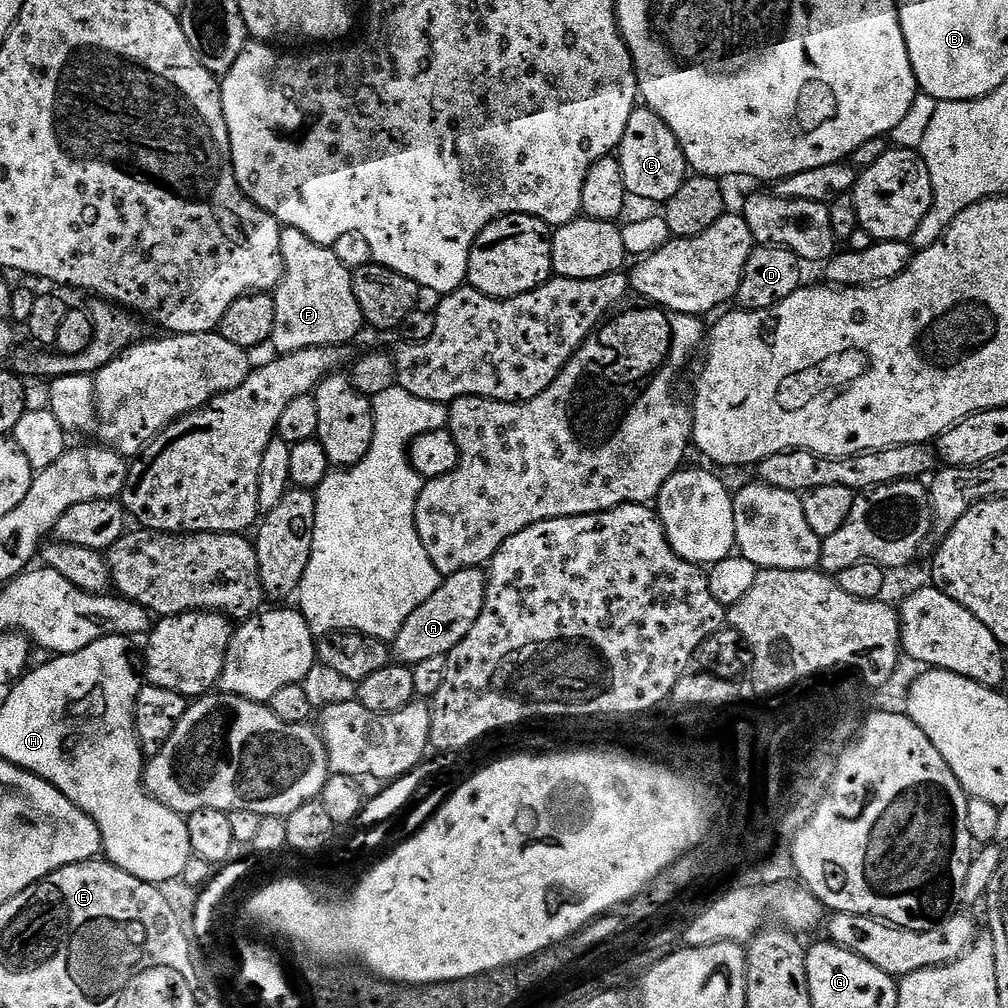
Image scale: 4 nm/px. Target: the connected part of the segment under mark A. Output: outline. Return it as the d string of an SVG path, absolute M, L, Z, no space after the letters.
M472 570L467 574L449 576L441 583L440 588L406 622L396 634L394 647L395 659L405 666L417 666L427 660L447 657L455 644L474 626L478 614L484 609L486 580L479 571Z

